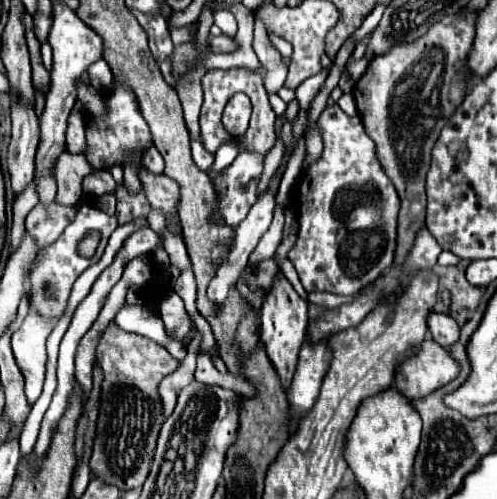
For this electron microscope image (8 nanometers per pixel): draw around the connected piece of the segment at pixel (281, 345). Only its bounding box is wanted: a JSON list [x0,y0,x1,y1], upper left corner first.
[261,280,309,388]

